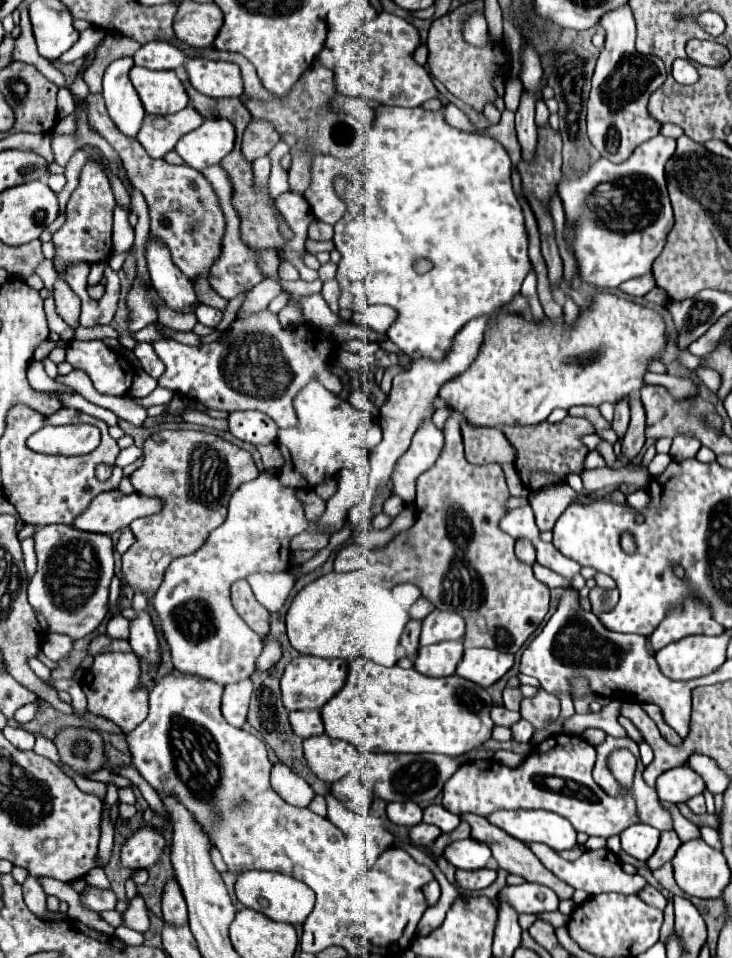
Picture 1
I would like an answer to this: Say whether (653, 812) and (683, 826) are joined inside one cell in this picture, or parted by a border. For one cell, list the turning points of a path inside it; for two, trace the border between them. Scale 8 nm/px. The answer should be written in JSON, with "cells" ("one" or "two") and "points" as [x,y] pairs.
{"cells":"two","points":[[661,801],[662,808],[665,808],[672,815],[673,829]]}

